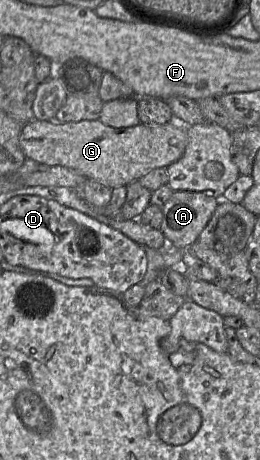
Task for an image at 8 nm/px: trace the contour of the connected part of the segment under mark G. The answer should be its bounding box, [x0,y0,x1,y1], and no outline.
[19,120,188,188]

